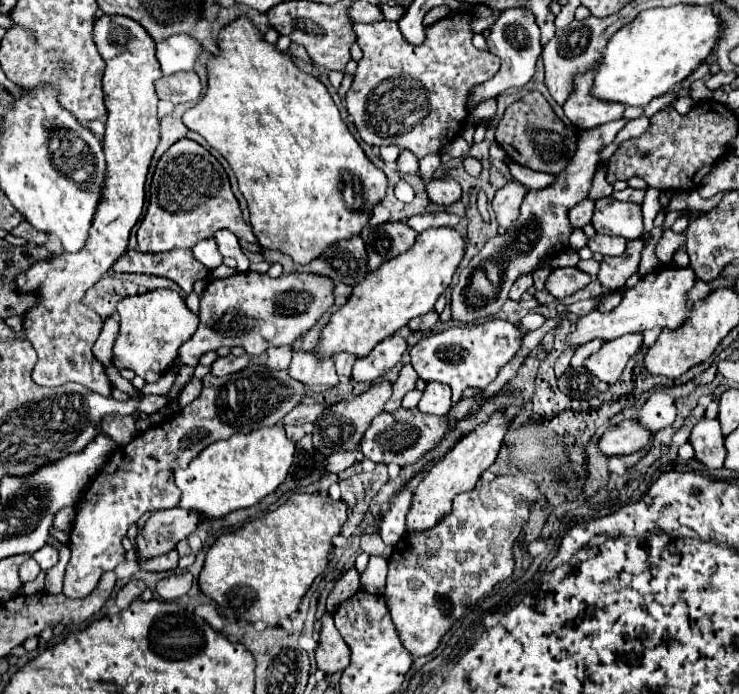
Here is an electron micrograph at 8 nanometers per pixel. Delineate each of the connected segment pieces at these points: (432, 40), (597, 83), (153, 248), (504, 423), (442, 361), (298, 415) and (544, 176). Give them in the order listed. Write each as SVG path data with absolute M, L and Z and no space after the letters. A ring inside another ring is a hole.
M456 11L456 15L448 15L426 29L426 39L422 45L410 45L394 21L374 21L374 23L354 23L356 43L364 51L364 57L358 61L358 69L354 73L354 81L350 91L346 93L346 107L354 119L354 125L368 145L398 145L400 149L412 151L418 159L428 153L440 153L440 149L456 139L464 127L468 117L466 101L468 93L492 79L498 69L500 61L488 51L480 51L472 45L472 29L470 29L470 15L464 11Z
M680 3L674 7L654 7L636 15L630 25L614 33L604 51L602 63L594 71L590 95L600 101L646 107L654 97L672 91L710 53L720 39L720 19L704 5Z
M180 139L156 165L150 185L150 205L138 229L138 249L148 253L172 251L178 247L188 249L220 229L230 229L238 239L256 243L252 227L242 219L224 167L196 141Z
M502 411L492 413L486 423L476 425L470 433L466 433L462 439L458 439L456 445L448 451L448 455L422 477L422 481L418 483L418 487L414 491L412 507L406 517L408 533L420 533L424 529L434 527L444 515L450 513L454 497L462 491L470 491L476 485L482 471L486 471L496 461L496 455L500 451L508 425L510 425L510 421L506 419L506 415Z
M488 321L478 327L450 327L442 333L420 339L410 349L410 363L418 377L438 383L448 383L452 387L452 405L462 399L462 391L468 387L482 389L492 383L498 371L516 355L520 349L520 333L516 325L508 321Z
M300 403L296 405L286 417L284 417L284 425L304 425L304 423L314 423L316 417L326 409L328 405L318 405L318 403Z
M510 163L508 165L510 173L512 177L528 187L528 189L543 189L544 187L548 187L555 181L555 176L550 175L548 173L534 171L527 167L522 167L517 163Z

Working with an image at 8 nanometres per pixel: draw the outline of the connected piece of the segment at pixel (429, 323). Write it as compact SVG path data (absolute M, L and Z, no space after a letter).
M430 311L428 315L422 315L422 317L414 319L414 321L410 321L408 329L410 331L428 331L428 329L432 329L436 325L436 321L438 321L438 313Z

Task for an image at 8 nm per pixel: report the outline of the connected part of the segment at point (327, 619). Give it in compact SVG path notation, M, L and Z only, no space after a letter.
M330 613L322 615L322 629L316 647L316 663L324 673L344 671L346 665L350 663L350 649L342 641L338 629L334 627Z

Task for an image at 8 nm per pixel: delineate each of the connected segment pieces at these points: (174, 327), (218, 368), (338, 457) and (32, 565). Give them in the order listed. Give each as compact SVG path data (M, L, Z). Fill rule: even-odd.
M154 289L124 297L118 301L120 333L114 343L112 365L116 369L132 369L146 383L156 383L172 365L178 355L178 347L194 335L198 329L198 315L192 313L184 299L170 289Z
M244 353L240 357L234 357L234 355L226 355L226 357L218 357L214 363L212 363L212 373L222 377L222 375L230 375L230 373L236 373L240 369L244 369L246 365L250 363L250 355Z
M360 446L353 451L338 451L333 453L327 458L327 464L324 469L333 473L346 470L355 463L355 456L359 449Z
M32 557L26 559L26 563L20 565L20 579L22 579L22 583L34 581L38 577L38 573L40 573L40 565Z

